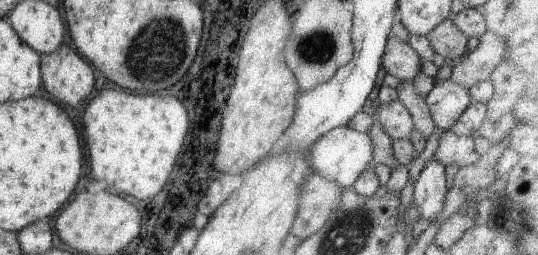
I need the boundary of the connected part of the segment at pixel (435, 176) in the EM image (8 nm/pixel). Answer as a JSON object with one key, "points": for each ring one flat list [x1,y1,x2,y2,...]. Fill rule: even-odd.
{"points":[[431,157,418,173,418,179,414,182,414,194,412,195,421,217,434,223,440,219,446,203,446,172,436,157]]}

